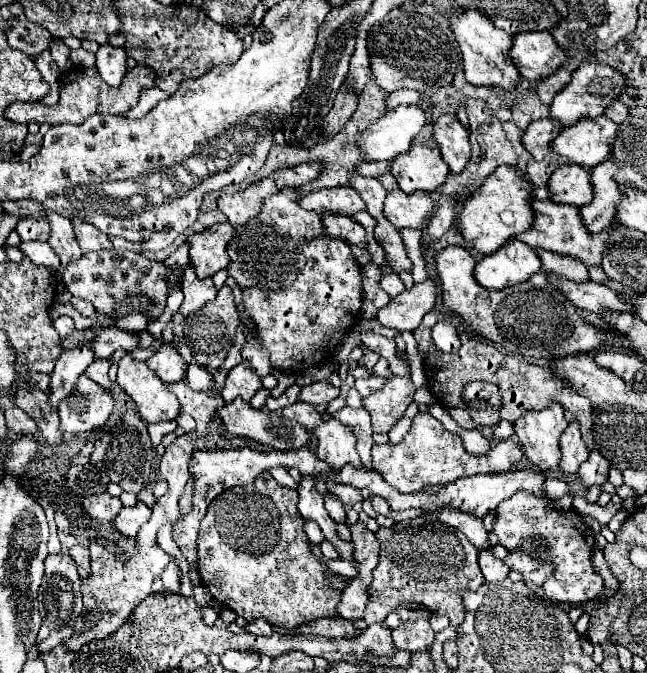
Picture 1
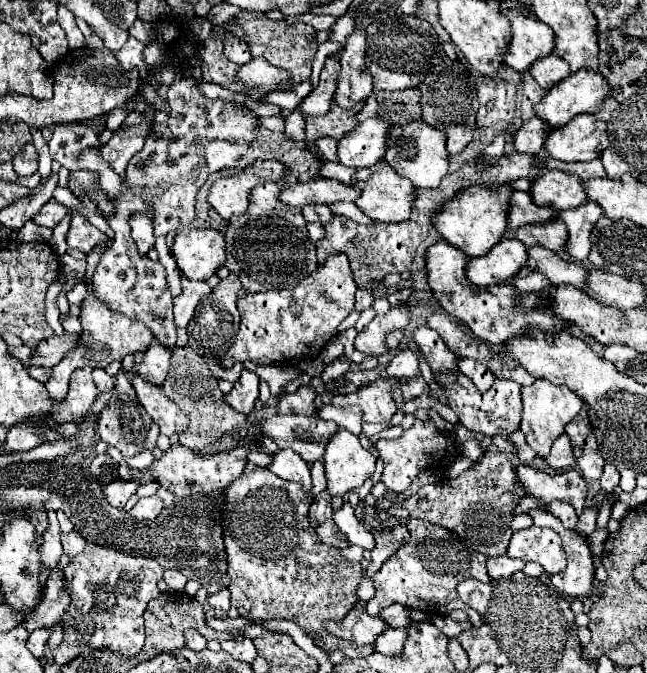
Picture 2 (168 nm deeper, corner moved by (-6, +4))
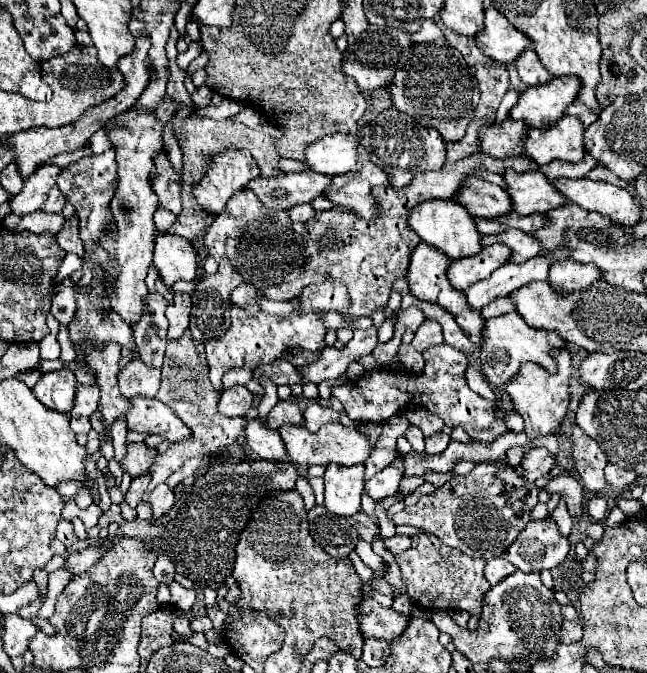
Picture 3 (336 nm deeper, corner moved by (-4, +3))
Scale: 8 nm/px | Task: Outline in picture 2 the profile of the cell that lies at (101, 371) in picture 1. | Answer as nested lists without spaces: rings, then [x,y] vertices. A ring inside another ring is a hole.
[[[93,369],[93,381],[95,381],[95,387],[99,393],[107,393],[113,389],[113,383],[115,379],[109,377],[103,369]]]

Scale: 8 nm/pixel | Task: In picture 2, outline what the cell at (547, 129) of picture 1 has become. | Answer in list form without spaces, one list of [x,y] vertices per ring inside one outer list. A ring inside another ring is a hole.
[[[531,117],[527,119],[515,133],[513,139],[513,147],[519,153],[529,153],[529,155],[537,155],[543,149],[543,143],[547,139],[549,127],[543,119],[539,117]]]

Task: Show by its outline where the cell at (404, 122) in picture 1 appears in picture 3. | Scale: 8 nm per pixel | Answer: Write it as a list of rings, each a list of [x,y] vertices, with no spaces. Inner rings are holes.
[[[335,132],[323,136],[305,150],[305,164],[313,172],[321,172],[327,176],[355,172],[359,144],[361,138],[351,132]]]

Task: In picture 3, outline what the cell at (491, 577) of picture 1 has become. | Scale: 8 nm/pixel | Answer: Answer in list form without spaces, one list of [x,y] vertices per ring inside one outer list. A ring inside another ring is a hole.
[[[493,558],[493,560],[489,560],[487,566],[485,566],[485,578],[487,578],[489,584],[493,586],[493,584],[501,582],[505,576],[513,574],[515,570],[517,570],[517,568],[515,568],[509,560],[505,560],[505,558]]]

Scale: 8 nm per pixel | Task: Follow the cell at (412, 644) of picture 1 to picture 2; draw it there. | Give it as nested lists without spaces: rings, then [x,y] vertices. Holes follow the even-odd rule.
[[[387,629],[379,639],[375,641],[375,651],[383,655],[399,655],[403,651],[403,643],[407,639],[405,629]]]

